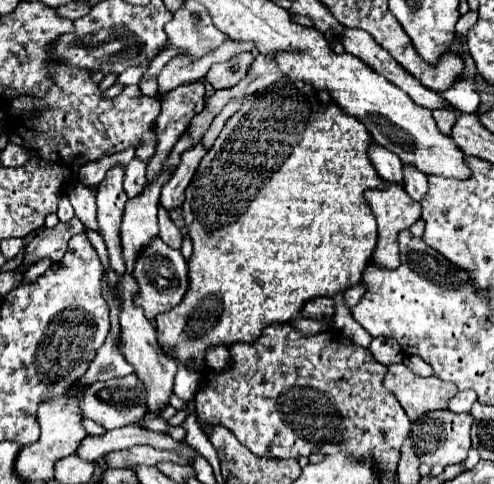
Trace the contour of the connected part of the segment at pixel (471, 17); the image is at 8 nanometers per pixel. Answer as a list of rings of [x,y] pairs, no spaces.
[[[468,11],[466,15],[462,15],[462,17],[458,19],[458,25],[456,25],[458,35],[460,35],[460,37],[464,37],[464,35],[468,33],[468,29],[476,23],[476,19],[478,19],[478,13],[476,13],[476,11]]]

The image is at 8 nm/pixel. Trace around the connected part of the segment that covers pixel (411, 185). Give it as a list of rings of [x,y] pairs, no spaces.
[[[404,165],[404,189],[414,201],[422,201],[428,191],[428,177],[410,169],[410,165]]]

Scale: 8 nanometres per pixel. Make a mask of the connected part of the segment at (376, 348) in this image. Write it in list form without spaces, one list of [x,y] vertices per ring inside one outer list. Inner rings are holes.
[[[376,337],[370,343],[370,353],[374,355],[374,359],[382,365],[394,365],[394,363],[402,363],[404,353],[400,349],[400,345],[390,339],[390,337]]]

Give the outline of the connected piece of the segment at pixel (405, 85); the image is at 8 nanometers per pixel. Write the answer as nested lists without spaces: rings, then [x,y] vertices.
[[[346,27],[338,41],[342,43],[344,51],[358,57],[360,61],[364,61],[370,69],[374,69],[376,73],[384,75],[390,83],[394,83],[396,87],[400,87],[402,91],[406,91],[418,105],[426,107],[426,109],[442,109],[442,105],[446,105],[440,95],[436,91],[426,89],[424,85],[420,85],[414,77],[410,77],[410,73],[406,73],[396,61],[394,57],[390,57],[390,53],[386,53],[386,49],[382,49],[372,37],[370,33],[362,31],[362,29],[350,29]]]

